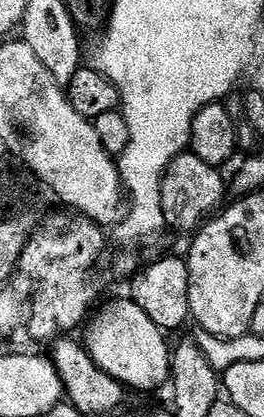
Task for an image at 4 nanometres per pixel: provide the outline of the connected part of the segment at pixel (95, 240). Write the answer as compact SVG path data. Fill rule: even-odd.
M69 215L66 221L61 222L58 227L53 229L47 229L43 233L41 231L34 232L33 236L29 238L29 242L25 244L25 250L21 256L21 264L19 266L20 272L24 274L26 278L31 282L32 288L35 290L35 296L32 298L29 307L29 318L27 322L27 330L37 341L46 341L46 343L52 343L66 335L72 334L74 331L72 329L80 330L82 326L86 324L87 318L90 316L91 308L89 309L89 304L97 297L97 289L93 286L93 273L92 269L96 267L97 260L101 257L101 252L105 249L105 233L106 230L100 225L96 225L91 219L80 215Z

